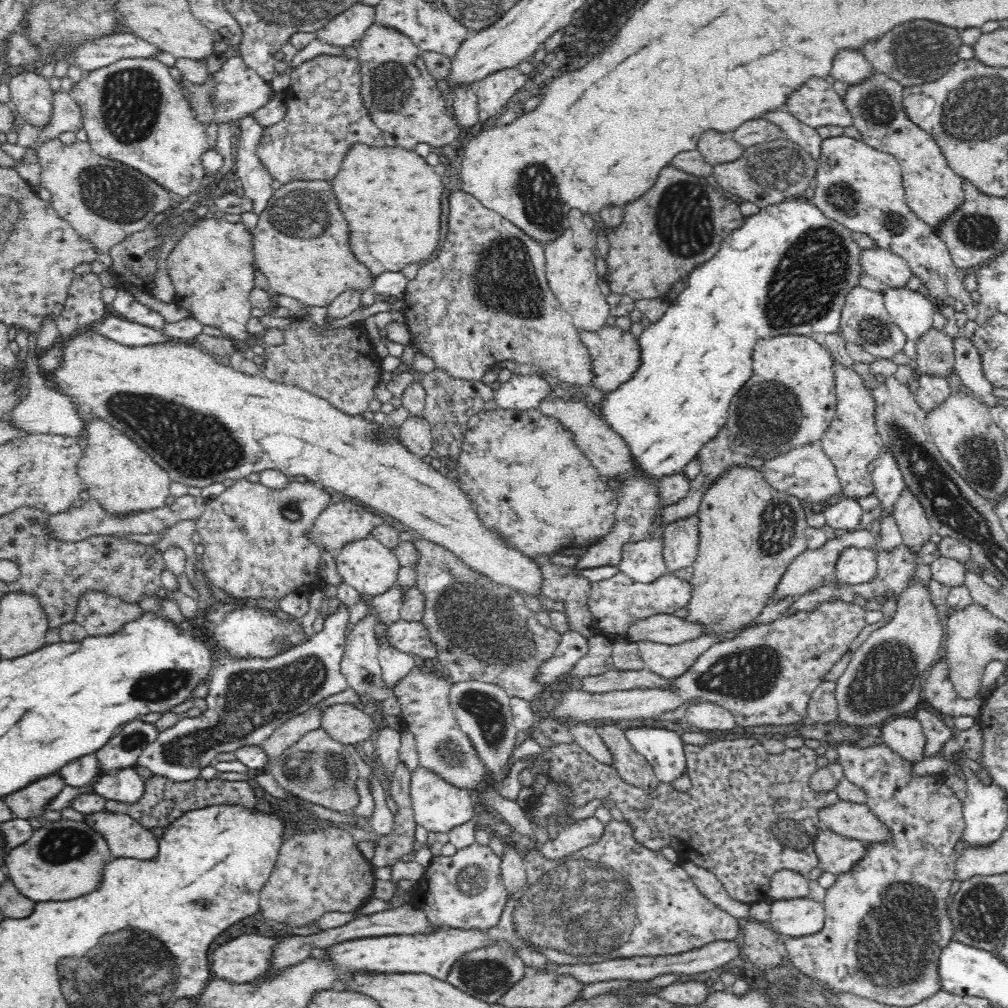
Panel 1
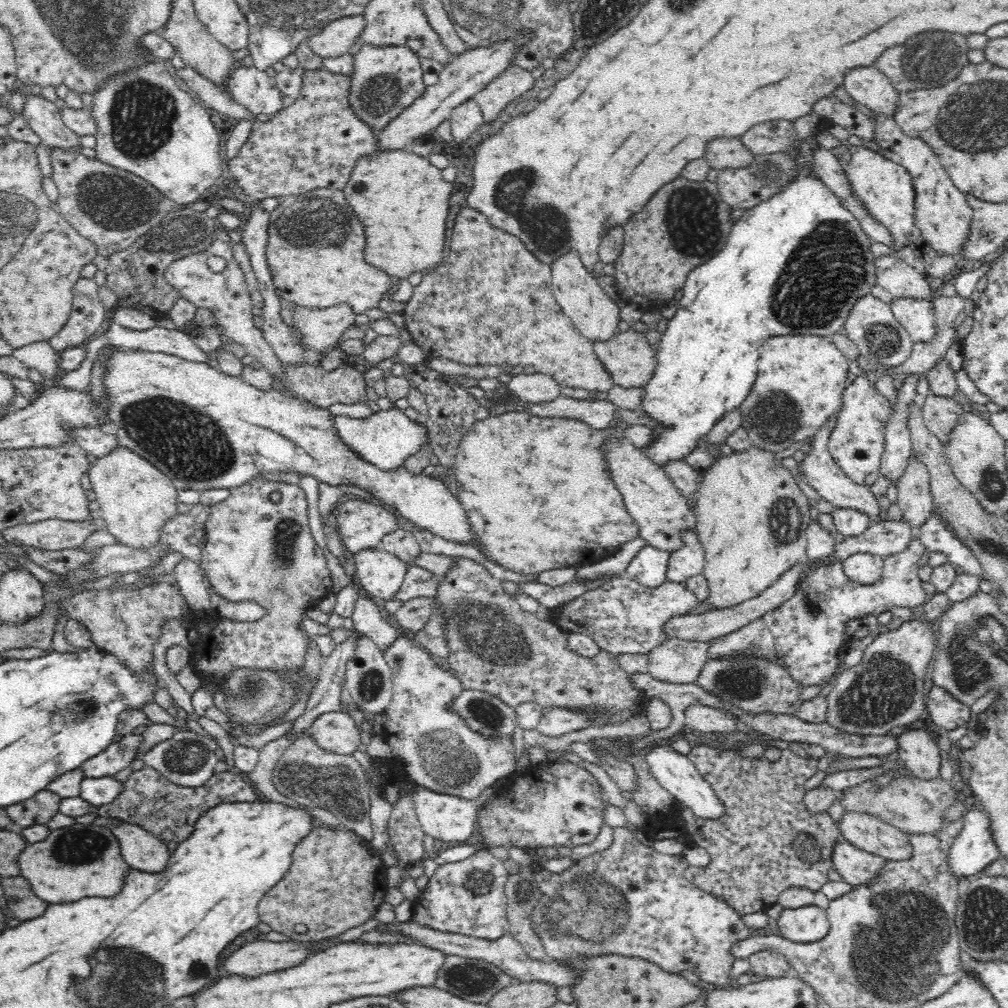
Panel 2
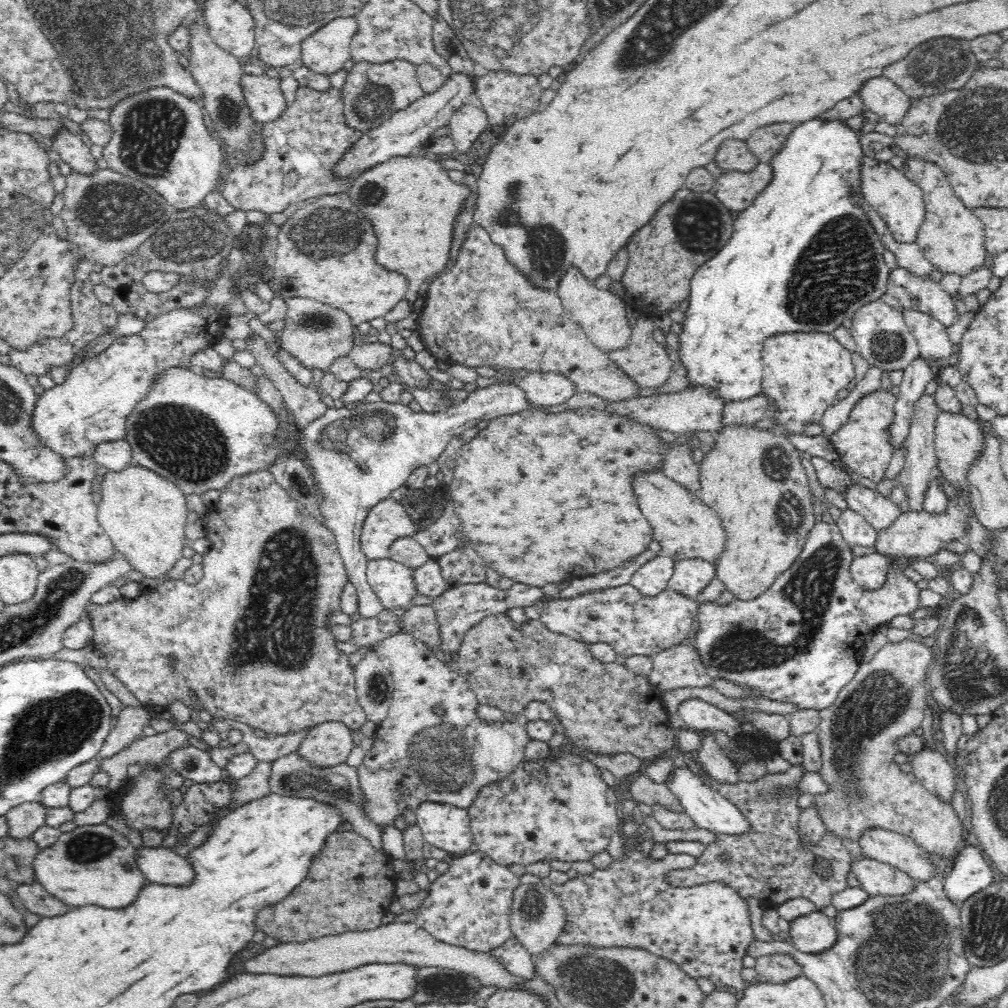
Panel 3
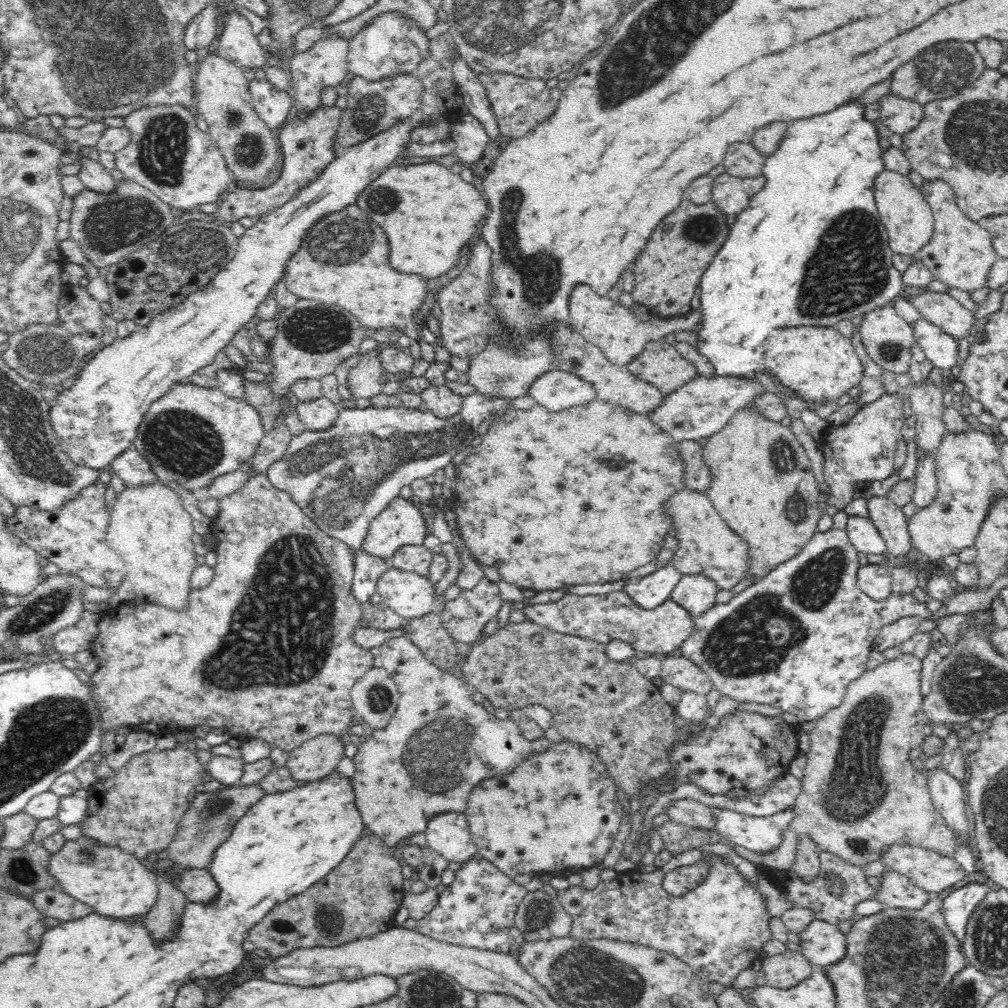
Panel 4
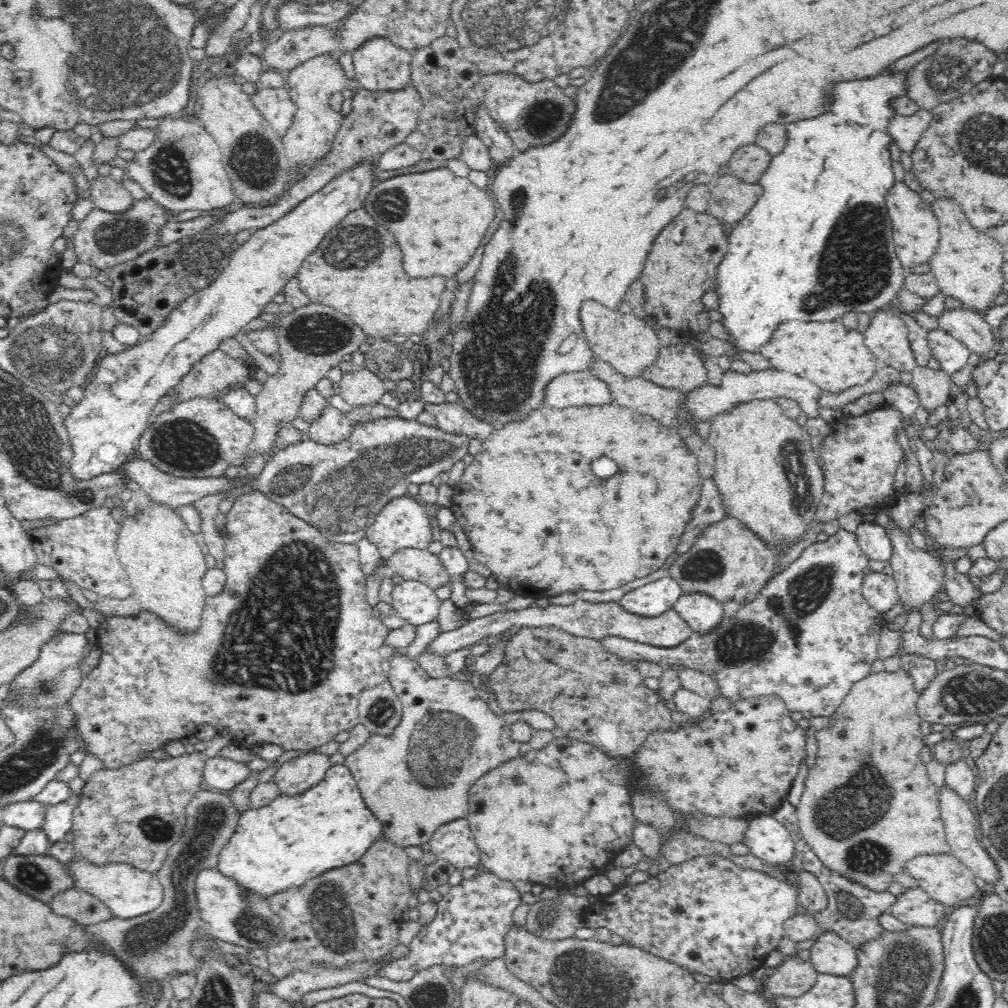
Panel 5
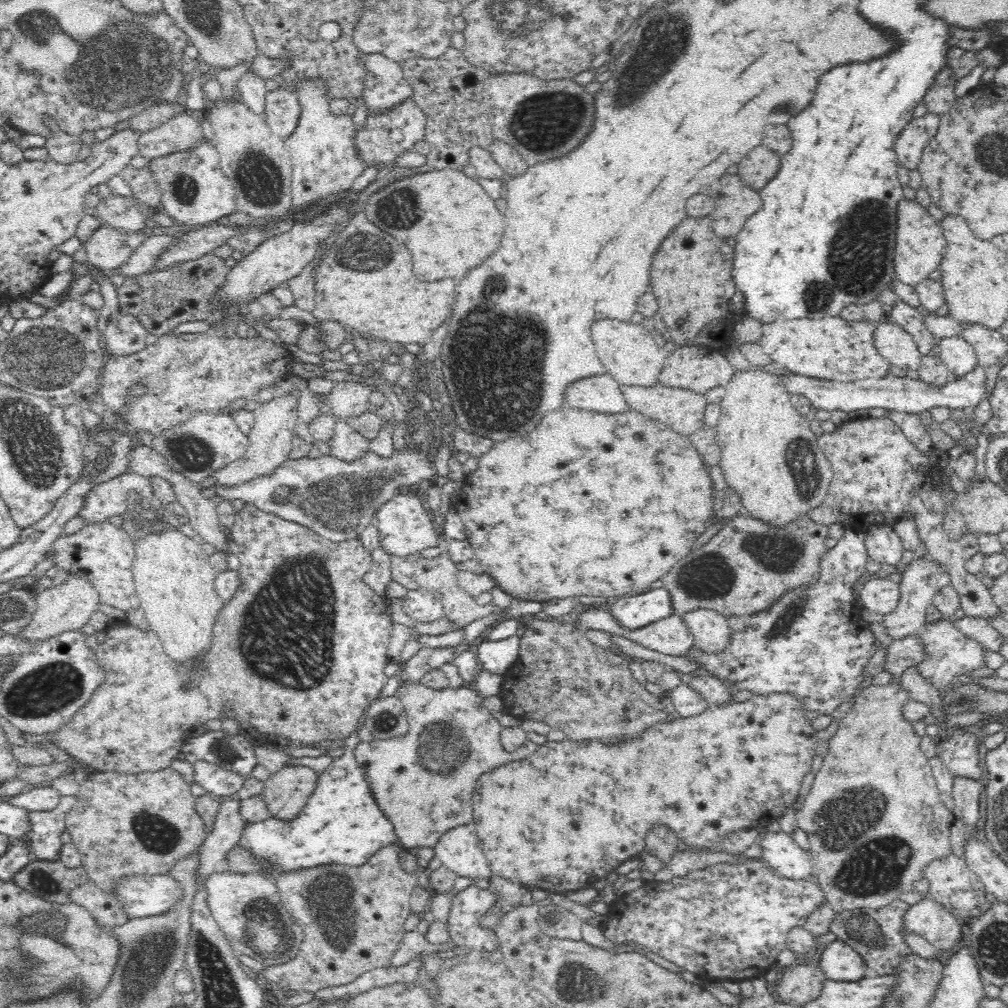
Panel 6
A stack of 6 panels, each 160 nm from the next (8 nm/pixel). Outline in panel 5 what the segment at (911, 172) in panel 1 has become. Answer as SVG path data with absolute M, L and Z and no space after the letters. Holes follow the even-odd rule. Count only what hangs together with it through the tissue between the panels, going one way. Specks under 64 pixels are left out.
M936 199L931 204L933 213L939 220L939 245L933 257L929 260L932 276L936 279L939 289L945 297L951 296L960 302L960 308L974 311L985 316L987 311L996 306L996 300L1003 294L1003 286L1006 283L1002 272L1003 250L1001 244L986 232L977 231L966 218L960 205L952 199Z

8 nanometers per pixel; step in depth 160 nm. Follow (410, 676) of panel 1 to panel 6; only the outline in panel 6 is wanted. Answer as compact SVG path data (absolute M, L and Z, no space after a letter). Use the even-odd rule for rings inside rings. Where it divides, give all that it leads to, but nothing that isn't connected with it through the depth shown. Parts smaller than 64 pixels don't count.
M418 682L399 687L396 695L405 708L409 720L409 731L393 739L374 738L369 742L361 740L355 746L353 753L361 764L367 781L372 784L372 792L378 806L394 824L400 842L406 847L430 846L432 848L445 832L458 825L473 822L471 796L475 789L474 784L488 771L510 760L516 761L516 758L520 758L518 756L520 752L510 754L502 749L499 738L503 726L494 718L494 714L484 707L482 697L470 688L461 687L453 690L447 687L443 690L434 690ZM398 800L402 800L404 806L396 806Z

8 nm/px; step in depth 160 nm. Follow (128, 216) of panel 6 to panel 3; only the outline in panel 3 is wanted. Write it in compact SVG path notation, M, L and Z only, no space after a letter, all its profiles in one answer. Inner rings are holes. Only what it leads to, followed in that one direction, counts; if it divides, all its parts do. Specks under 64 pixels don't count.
M60 131L54 140L48 141L48 144L74 173L81 176L94 176L98 172L97 160L90 154L90 149L86 146L81 133Z

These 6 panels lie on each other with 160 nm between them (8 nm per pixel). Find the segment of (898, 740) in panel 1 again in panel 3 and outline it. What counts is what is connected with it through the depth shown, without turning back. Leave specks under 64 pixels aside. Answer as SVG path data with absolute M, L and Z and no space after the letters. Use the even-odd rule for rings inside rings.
M924 747L918 754L910 757L912 773L922 785L944 803L952 802L956 791L957 768L942 751Z

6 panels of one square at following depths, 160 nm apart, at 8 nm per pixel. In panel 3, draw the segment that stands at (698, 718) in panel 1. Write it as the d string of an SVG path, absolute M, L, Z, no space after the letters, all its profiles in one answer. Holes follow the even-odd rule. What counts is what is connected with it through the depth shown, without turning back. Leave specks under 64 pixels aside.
M700 698L684 700L677 712L684 720L684 727L690 730L702 730L704 733L721 730L730 737L739 736L743 732L742 724L734 720L732 715Z

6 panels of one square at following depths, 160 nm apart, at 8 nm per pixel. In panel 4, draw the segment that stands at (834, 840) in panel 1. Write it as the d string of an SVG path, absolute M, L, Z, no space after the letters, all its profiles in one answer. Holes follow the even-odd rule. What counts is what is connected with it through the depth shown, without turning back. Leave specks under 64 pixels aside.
M890 870L881 880L882 886L879 888L876 901L885 908L917 911L932 900L930 894L915 886L907 876L898 872Z

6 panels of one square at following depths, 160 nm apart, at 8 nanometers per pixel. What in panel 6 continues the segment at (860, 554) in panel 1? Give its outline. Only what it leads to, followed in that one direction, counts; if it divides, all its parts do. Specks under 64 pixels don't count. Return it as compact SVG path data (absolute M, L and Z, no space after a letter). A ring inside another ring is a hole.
M874 576L861 586L859 604L885 615L898 606L900 597L901 590L898 583L886 579L886 576Z

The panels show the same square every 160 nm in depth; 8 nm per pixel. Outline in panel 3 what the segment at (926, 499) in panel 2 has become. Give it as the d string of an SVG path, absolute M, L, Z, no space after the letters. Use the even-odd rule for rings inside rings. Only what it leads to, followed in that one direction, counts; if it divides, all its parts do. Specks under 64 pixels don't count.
M924 394L914 404L912 423L910 424L909 436L905 441L908 446L908 454L902 470L899 472L900 485L908 495L909 511L922 511L924 502L924 492L928 488L930 478L935 476L936 459L935 456L935 425L941 411L938 409L935 395Z

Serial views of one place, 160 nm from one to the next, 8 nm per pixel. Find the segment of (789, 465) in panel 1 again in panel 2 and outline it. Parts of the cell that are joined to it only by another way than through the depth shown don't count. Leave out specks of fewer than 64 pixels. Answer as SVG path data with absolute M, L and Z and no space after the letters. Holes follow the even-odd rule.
M834 414L816 431L814 449L806 454L806 459L801 462L802 479L814 490L817 490L821 498L832 503L834 507L858 510L866 514L872 523L878 524L884 519L881 518L881 507L878 498L872 493L871 487L850 480L829 452L828 442L830 442L830 436L832 436L832 431L836 425L838 425L838 414Z

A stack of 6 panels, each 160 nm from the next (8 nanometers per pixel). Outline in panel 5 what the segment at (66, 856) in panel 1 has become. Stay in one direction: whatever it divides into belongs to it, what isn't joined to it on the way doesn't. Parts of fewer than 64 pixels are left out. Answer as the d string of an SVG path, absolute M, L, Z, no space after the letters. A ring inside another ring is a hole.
M78 856L66 866L76 879L75 887L106 903L114 917L134 919L146 915L156 910L164 900L164 888L156 873L139 870L126 863L97 866L78 858Z

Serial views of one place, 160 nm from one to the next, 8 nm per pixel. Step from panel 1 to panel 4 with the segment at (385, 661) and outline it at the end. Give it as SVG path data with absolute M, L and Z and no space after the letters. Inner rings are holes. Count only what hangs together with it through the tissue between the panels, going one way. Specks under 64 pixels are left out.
M698 375L678 391L666 395L662 406L648 417L665 430L676 444L682 441L697 442L698 439L708 438L724 428L742 408L752 405L756 398L765 393L764 386L754 377ZM470 394L463 400L461 412L448 420L437 418L430 411L402 407L341 410L336 424L328 430L305 430L299 436L293 436L285 456L271 464L266 475L276 489L286 491L292 497L322 532L347 544L355 556L355 551L363 546L370 522L387 508L390 501L401 496L402 488L414 480L434 475L439 468L445 469L458 453L477 442L477 430L484 420L511 406L511 402L501 398L489 400L479 394Z

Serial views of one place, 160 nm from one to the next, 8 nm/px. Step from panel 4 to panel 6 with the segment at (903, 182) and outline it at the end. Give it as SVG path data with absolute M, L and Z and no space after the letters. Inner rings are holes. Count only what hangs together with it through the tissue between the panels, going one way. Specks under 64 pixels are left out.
M903 198L898 204L897 220L893 258L895 278L915 288L918 283L928 279L934 270L939 269L945 257L947 240L942 225L916 201Z

